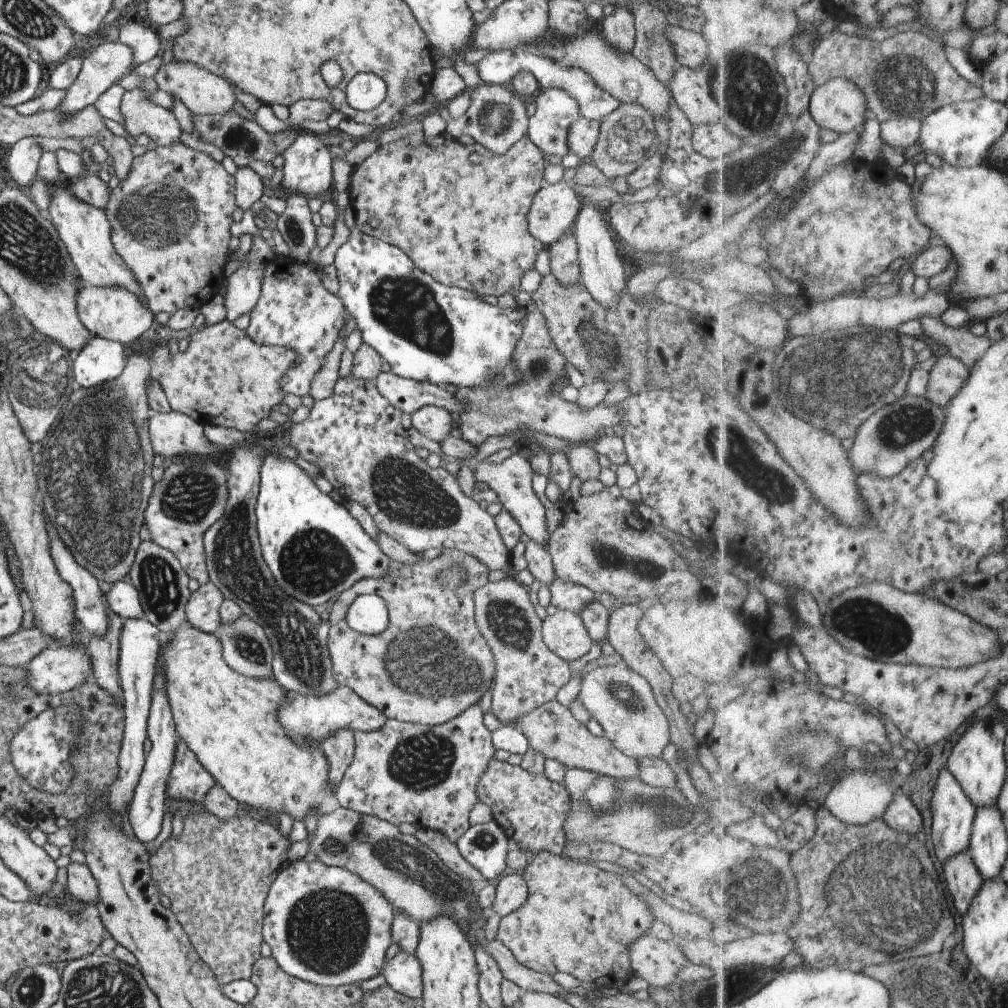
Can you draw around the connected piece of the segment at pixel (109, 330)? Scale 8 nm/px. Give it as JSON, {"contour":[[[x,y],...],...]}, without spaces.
{"contour":[[[80,285],[75,302],[77,318],[92,336],[117,341],[128,348],[153,322],[153,314],[141,304],[139,298],[119,286]]]}

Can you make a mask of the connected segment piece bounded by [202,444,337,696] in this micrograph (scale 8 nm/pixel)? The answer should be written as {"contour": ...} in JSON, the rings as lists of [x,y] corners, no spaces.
{"contour":[[[239,446],[226,450],[224,462],[227,462],[229,478],[227,478],[227,500],[223,518],[216,520],[203,533],[202,546],[205,552],[208,580],[217,588],[225,600],[235,602],[243,615],[252,618],[265,632],[272,650],[271,676],[289,694],[303,694],[303,696],[323,696],[329,690],[337,688],[337,682],[331,674],[331,660],[326,646],[329,632],[329,622],[322,622],[313,608],[287,596],[273,580],[267,564],[261,558],[261,548],[256,532],[256,518],[254,506],[259,484],[259,468],[266,450],[259,446]]]}

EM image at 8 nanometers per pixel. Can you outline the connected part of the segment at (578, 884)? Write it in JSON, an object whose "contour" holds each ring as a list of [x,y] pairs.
{"contour":[[[545,850],[530,858],[521,874],[527,886],[527,898],[517,910],[501,918],[494,938],[513,954],[521,966],[529,970],[548,975],[567,972],[579,982],[593,982],[597,985],[609,982],[618,990],[625,986],[633,976],[627,946],[639,936],[649,933],[654,920],[643,898],[633,894],[619,874]]]}

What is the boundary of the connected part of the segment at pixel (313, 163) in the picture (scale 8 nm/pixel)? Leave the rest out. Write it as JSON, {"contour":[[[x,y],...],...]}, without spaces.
{"contour":[[[299,131],[291,146],[283,150],[283,165],[281,166],[281,181],[278,192],[280,195],[301,194],[305,198],[321,196],[332,184],[331,157],[320,136],[306,131]]]}

